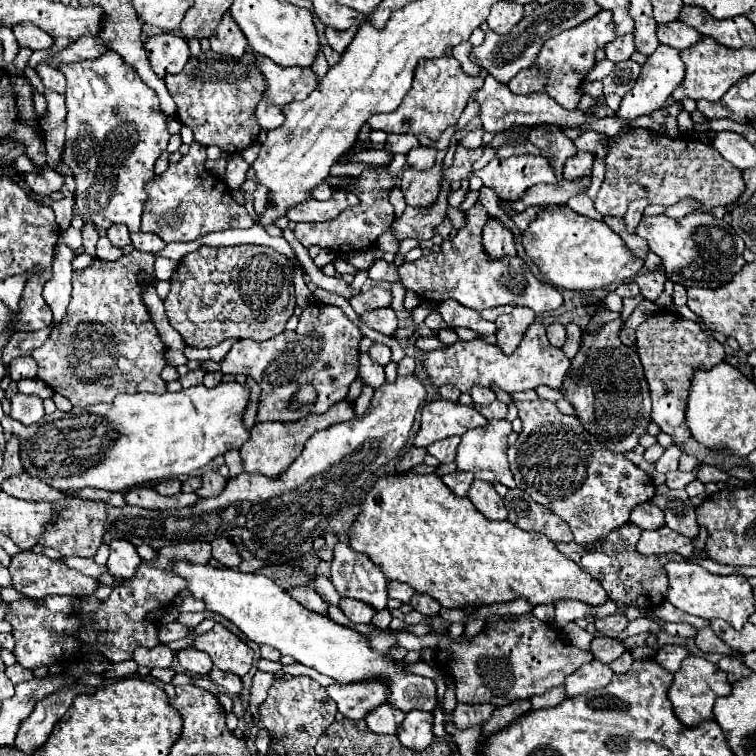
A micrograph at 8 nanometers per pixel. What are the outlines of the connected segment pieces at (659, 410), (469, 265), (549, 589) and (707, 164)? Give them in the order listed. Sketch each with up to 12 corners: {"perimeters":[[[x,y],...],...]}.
{"perimeters":[[[663,309],[637,327],[651,421],[687,441],[693,371],[723,345]],[[475,203],[443,251],[405,261],[425,303],[455,299],[559,309],[561,293],[521,257],[489,261],[487,209]],[[385,473],[349,543],[441,607],[605,589],[429,473]],[[631,129],[605,147],[593,201],[623,217],[629,201],[693,197],[731,211],[741,173],[699,139]]]}

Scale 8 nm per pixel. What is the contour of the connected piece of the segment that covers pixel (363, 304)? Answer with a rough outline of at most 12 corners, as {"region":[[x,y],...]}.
{"region":[[373,287],[351,297],[355,313],[389,307],[391,293]]}

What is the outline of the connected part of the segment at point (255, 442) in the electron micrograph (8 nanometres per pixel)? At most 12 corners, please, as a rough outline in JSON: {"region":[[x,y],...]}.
{"region":[[347,399],[297,423],[255,423],[247,473],[277,477],[321,429],[355,417]]}

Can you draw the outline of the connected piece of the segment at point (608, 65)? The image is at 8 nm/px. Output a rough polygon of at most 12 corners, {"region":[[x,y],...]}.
{"region":[[609,59],[597,61],[586,81],[601,81],[611,69]]}

